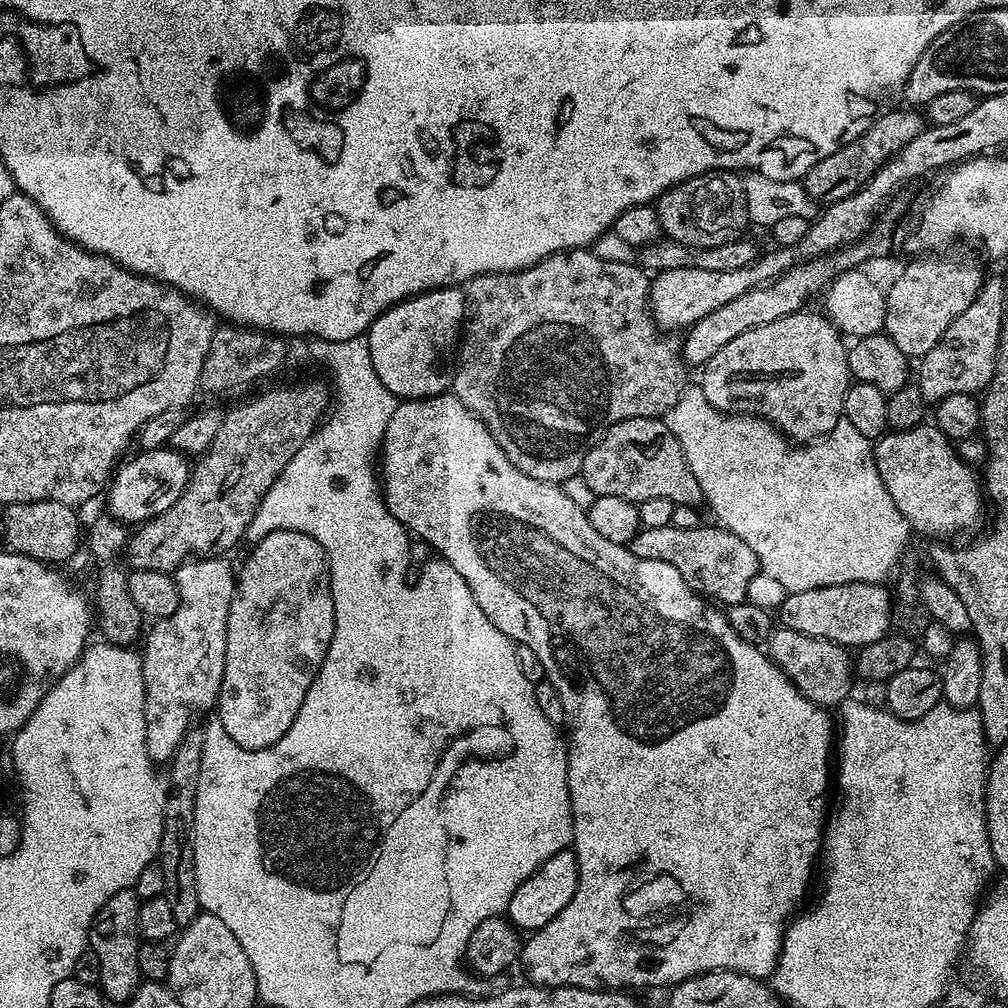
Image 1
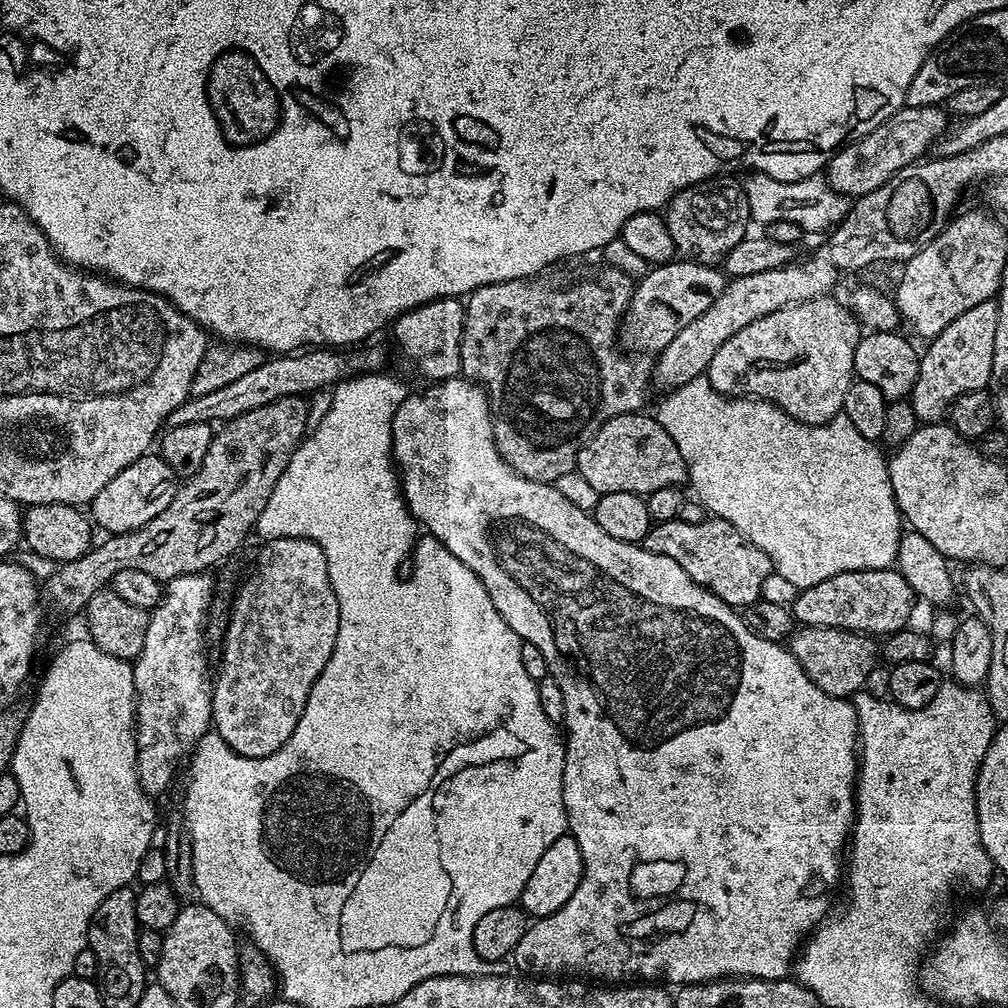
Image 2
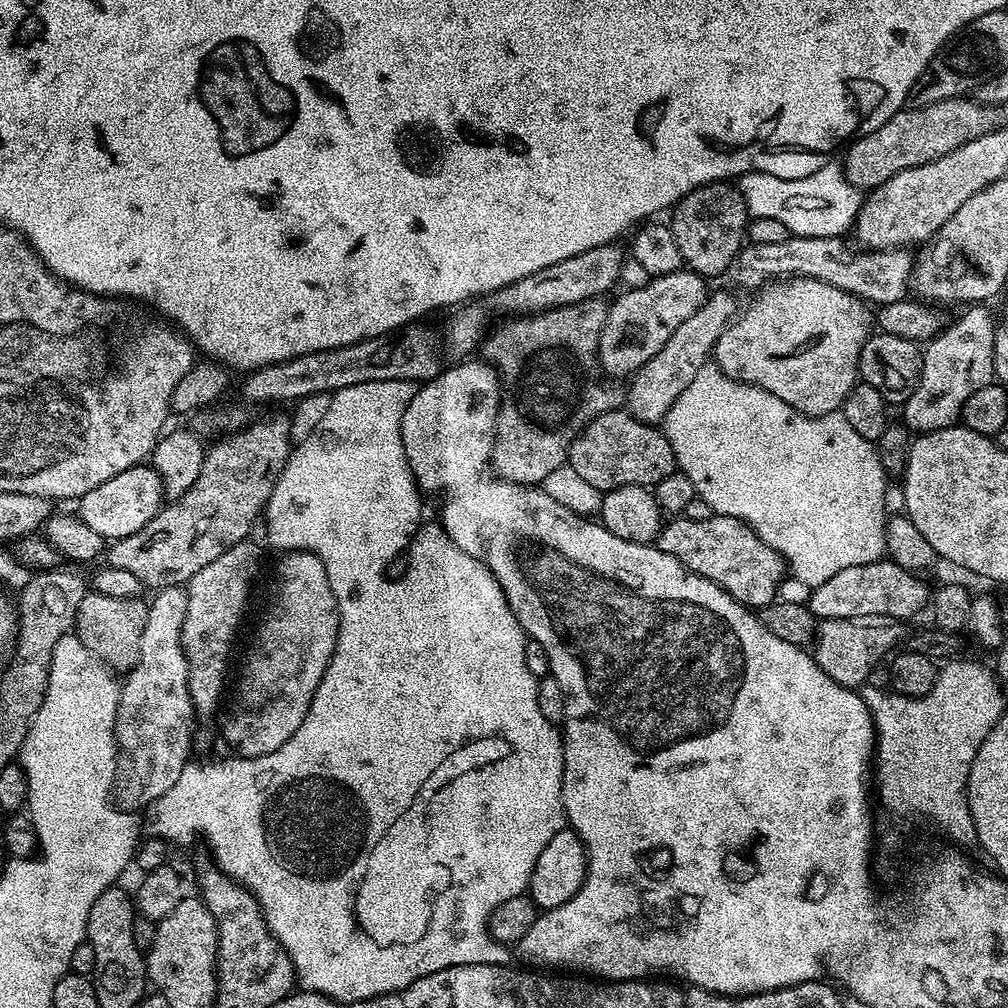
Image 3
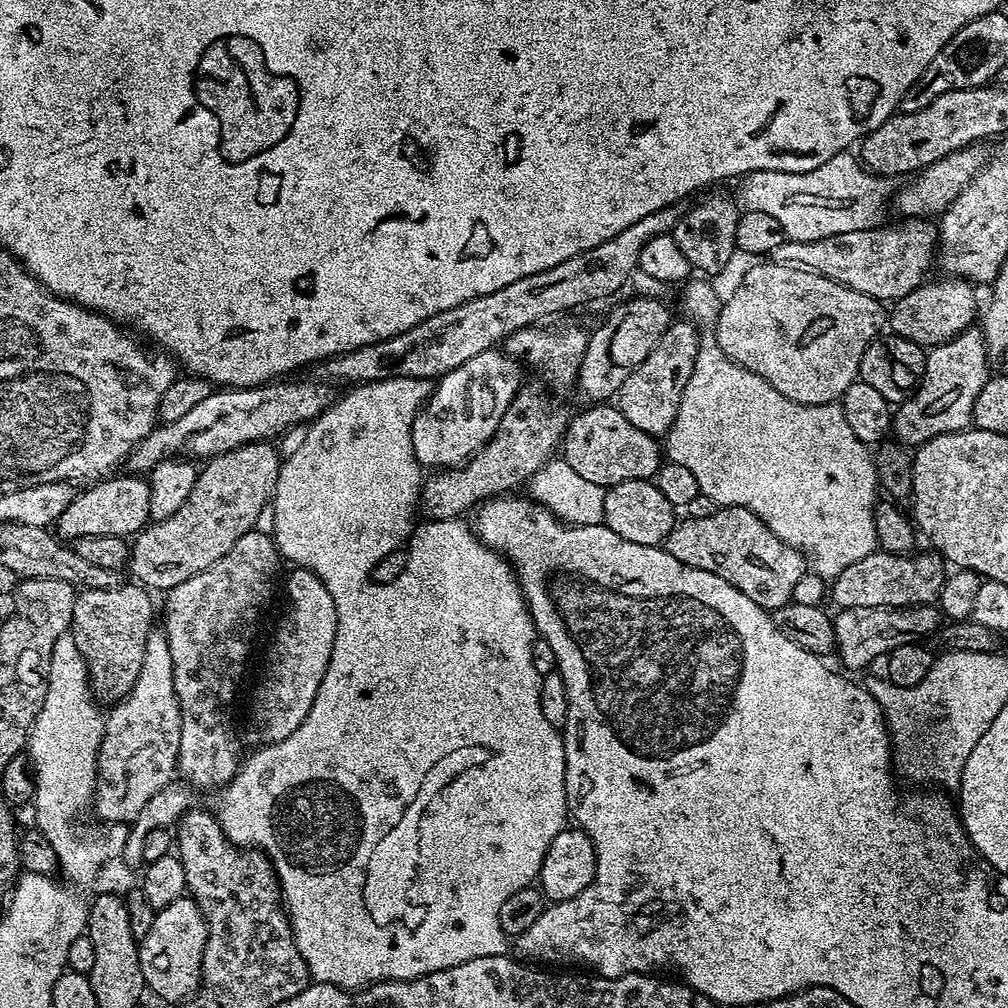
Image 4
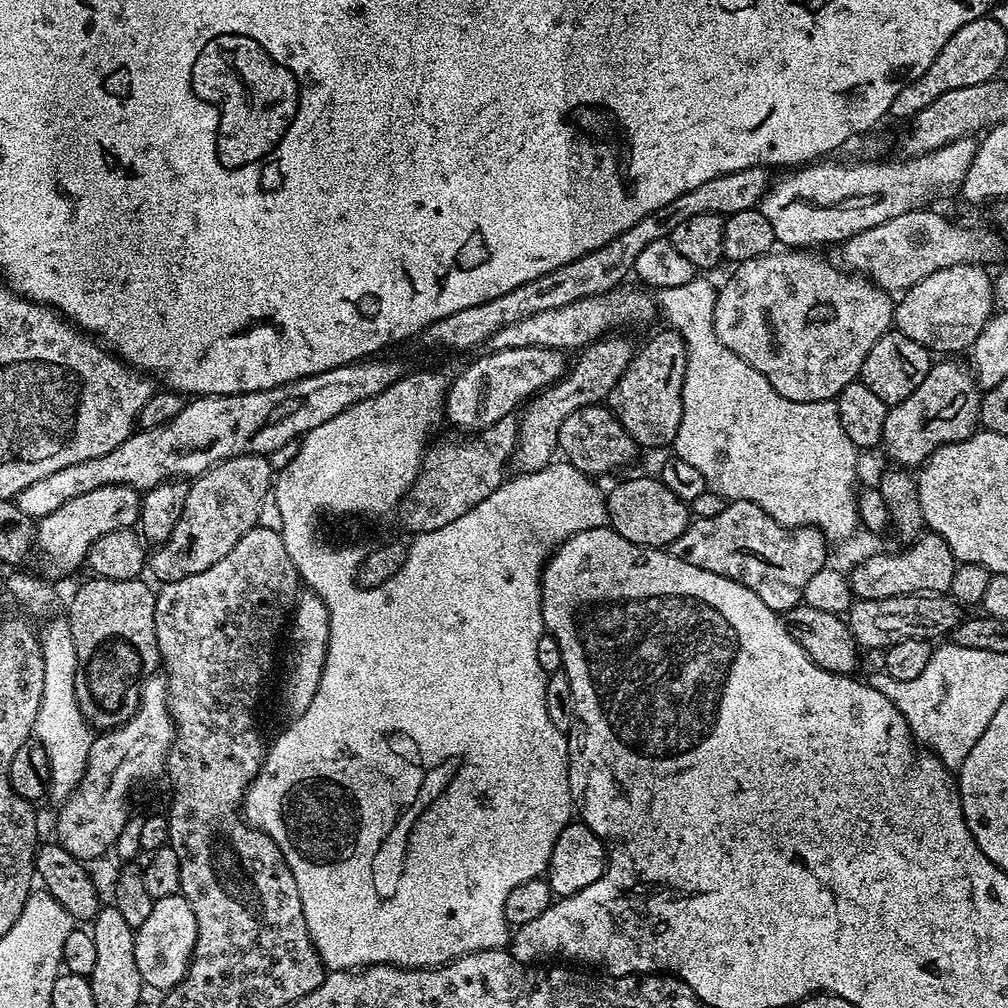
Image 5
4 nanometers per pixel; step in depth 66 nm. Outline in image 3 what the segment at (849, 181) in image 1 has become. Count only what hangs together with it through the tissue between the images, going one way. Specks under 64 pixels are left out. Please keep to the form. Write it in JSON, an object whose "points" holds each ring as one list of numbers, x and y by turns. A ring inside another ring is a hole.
{"points":[[967,95,930,102,930,106,905,106,882,122,878,130,857,136,847,145,842,159,844,177,861,190,882,186,882,182,902,170,934,162,942,158,942,154,950,154,950,150,958,150,958,146,1003,127,1007,123,1005,112,1003,107,982,104]]}

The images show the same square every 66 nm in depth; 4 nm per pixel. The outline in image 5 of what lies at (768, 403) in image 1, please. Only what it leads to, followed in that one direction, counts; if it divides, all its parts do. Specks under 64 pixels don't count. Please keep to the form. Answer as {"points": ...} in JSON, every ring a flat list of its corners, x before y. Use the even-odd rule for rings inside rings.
{"points":[[773,250,766,256,750,258,746,262,735,265,731,269,732,277,724,285,722,283,719,285,712,306,714,330,718,334,722,346,734,350,734,354,738,354,738,358,750,362,750,366,754,366,754,370,758,370,758,374,762,374,767,378,770,386,774,386,774,390,778,390,778,394,782,394,782,398,790,398,794,402,835,400,846,385,853,383,859,377,862,362,866,362,866,354,870,354,870,346,874,346,874,342,878,342,878,338,882,338,894,324,894,300,889,293,877,288,872,281,865,280,863,276,841,270,835,263,833,263,834,265,827,264,822,257,815,256,812,252,815,251]]}

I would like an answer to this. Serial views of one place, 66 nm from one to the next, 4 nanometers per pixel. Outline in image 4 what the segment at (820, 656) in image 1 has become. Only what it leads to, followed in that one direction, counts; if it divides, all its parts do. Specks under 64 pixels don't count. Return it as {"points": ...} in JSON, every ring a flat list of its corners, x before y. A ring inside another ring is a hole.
{"points":[[918,604,914,608,841,608,832,620,835,636,834,652,835,655,840,655,841,662,848,668,868,668,879,656,880,659,887,657,888,653,900,644,909,643,913,638,931,637,941,623,942,613,939,607,932,604]]}

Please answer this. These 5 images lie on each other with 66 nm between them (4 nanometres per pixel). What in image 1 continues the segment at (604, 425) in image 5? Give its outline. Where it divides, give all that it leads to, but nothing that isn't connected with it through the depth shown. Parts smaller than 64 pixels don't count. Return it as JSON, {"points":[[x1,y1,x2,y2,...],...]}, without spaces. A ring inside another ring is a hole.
{"points":[[651,416,650,418,630,418,610,426,599,442,594,444,586,454,580,467,586,486,598,496,610,498,626,498,639,506,646,502,646,498,670,498,675,504,699,505,704,495,698,486,698,478,690,474,690,466,686,466,686,454,682,454,682,446,678,446,678,438,670,434,667,423,663,419]]}

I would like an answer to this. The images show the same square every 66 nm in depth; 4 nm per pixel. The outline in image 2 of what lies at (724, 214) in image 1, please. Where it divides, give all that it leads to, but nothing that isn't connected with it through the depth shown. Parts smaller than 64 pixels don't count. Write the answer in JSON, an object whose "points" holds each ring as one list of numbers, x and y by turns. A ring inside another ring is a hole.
{"points":[[713,178,703,180,697,184,686,185,678,194,674,194,672,200,668,201,663,217,666,226,670,230,670,238,674,238,677,253,681,257,696,260,700,264,719,265,725,254,730,250,734,250,734,246,738,246,738,242,742,242,750,232,746,194,743,187,739,183,735,184,732,178]]}

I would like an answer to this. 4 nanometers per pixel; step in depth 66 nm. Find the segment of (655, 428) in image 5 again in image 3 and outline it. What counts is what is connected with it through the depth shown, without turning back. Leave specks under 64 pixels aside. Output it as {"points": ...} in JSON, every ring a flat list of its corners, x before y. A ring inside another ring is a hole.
{"points":[[713,291,708,299,704,301,704,306,699,308,674,334,670,334,670,342,650,358,631,377,628,392,626,388,626,408,634,418,638,418,647,424,659,425,665,414,678,402,678,394,694,382,694,374,702,370,704,364,709,363,713,355,716,343,720,335,728,329,734,317,741,311,742,304,739,304,728,292]]}

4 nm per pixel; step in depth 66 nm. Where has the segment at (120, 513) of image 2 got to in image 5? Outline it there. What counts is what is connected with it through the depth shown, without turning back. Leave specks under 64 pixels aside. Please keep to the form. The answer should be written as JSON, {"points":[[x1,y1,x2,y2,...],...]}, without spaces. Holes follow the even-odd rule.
{"points":[[121,484,98,486,98,490,90,490,90,494,78,494,78,498,70,498,66,506,58,506,54,514,46,514,35,525,34,544,44,555,48,568,56,576,64,576,83,565,88,559,90,546,102,538,102,534,110,534,110,530,132,528,140,519,141,493,134,488]]}

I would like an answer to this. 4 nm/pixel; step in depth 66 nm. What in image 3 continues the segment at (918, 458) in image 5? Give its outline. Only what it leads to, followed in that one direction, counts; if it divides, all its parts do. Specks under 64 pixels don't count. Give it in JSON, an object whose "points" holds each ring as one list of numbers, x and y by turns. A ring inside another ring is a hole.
{"points":[[968,306,961,312,964,313,949,328,947,325,937,332,923,349,918,386,902,405,902,423,913,433,953,427,961,419,966,398,970,398,974,390,982,390,982,386,993,383,997,317,992,317,988,306]]}

